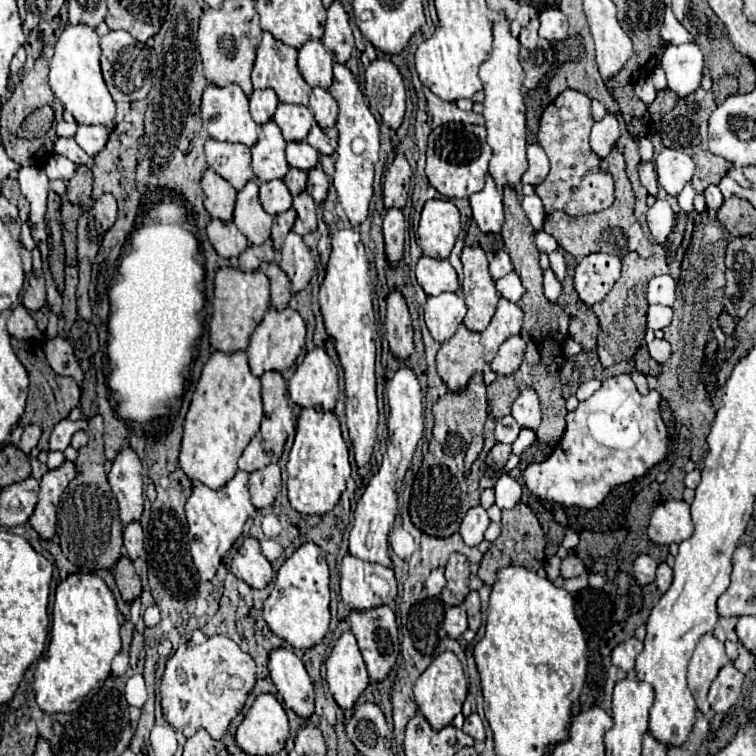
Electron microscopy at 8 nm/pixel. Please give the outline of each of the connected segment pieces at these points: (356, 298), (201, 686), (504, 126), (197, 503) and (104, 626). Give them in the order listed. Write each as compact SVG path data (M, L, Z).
M339 230L331 240L331 256L325 270L325 280L319 290L319 306L325 320L325 330L333 338L345 372L345 410L349 438L355 450L357 466L365 466L377 440L377 394L375 394L375 312L373 312L373 286L369 274L369 260L357 230Z
M211 636L203 644L183 644L167 660L159 692L165 720L187 738L205 728L219 740L229 722L241 712L247 694L255 684L255 662L227 636Z
M501 16L499 24L493 26L493 54L479 68L479 78L483 82L483 118L487 128L487 144L493 148L493 158L489 162L489 174L495 180L499 190L517 188L521 184L521 176L527 170L526 157L526 119L523 104L523 68L519 64L519 40L511 36L507 20Z
M239 470L219 490L211 490L209 486L195 482L193 494L189 496L185 504L185 514L189 524L189 550L199 570L199 576L203 580L211 580L215 576L217 566L221 564L221 558L231 550L233 542L243 534L243 526L247 518L255 516L255 506L249 500L247 480L249 480L249 474Z
M93 574L67 576L57 586L53 628L45 656L35 668L35 698L45 714L69 714L83 698L97 692L111 674L111 660L121 652L119 612L107 584Z

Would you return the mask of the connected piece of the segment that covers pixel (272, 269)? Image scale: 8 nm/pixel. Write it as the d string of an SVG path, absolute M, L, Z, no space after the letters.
M263 262L259 270L269 278L271 282L271 308L283 310L289 304L291 298L291 286L287 274L279 268L277 262Z

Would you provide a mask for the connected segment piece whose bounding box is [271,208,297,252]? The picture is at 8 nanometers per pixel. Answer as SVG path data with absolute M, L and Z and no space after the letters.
M289 208L287 212L281 212L273 218L273 230L271 230L271 238L273 238L273 248L279 252L283 246L283 240L287 236L287 232L293 228L293 222L297 218L297 212L293 208Z

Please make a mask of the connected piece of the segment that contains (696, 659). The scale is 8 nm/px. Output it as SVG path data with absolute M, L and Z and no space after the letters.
M705 634L689 662L689 690L693 692L697 700L697 708L703 714L709 714L709 702L707 702L707 690L711 682L717 678L719 670L729 662L725 654L725 644L717 640L713 634Z

